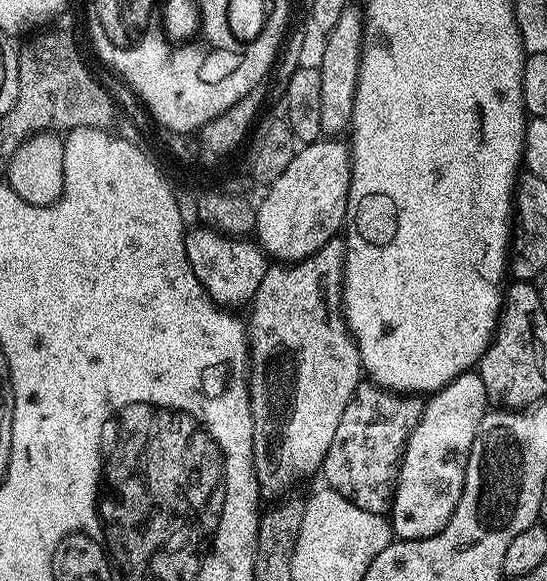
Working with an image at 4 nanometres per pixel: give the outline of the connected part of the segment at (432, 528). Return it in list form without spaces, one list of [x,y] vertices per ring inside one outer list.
[[[471,369],[457,375],[454,380],[449,383],[447,387],[440,388],[439,391],[433,392],[425,400],[426,408],[420,417],[420,421],[416,425],[416,429],[410,434],[410,440],[406,442],[406,451],[402,454],[402,468],[398,470],[398,485],[394,489],[394,501],[390,504],[388,512],[389,524],[392,528],[393,534],[402,541],[413,541],[416,539],[427,539],[436,533],[440,533],[444,529],[444,525],[448,525],[448,521],[452,517],[452,513],[456,509],[456,505],[460,501],[460,493],[464,489],[464,477],[466,476],[466,462],[468,461],[468,453],[472,449],[472,441],[478,432],[478,426],[483,417],[486,416],[488,410],[488,400],[486,397],[486,390],[484,389],[484,381],[478,376],[477,370]]]

